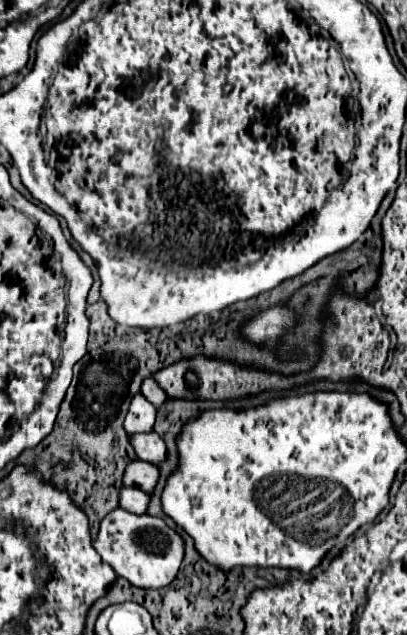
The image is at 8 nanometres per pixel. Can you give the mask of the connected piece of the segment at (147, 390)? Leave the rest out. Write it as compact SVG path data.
M146 378L142 380L142 388L140 392L154 404L154 406L160 406L164 400L166 400L166 392L162 392L162 388L158 386L158 382L154 378Z

